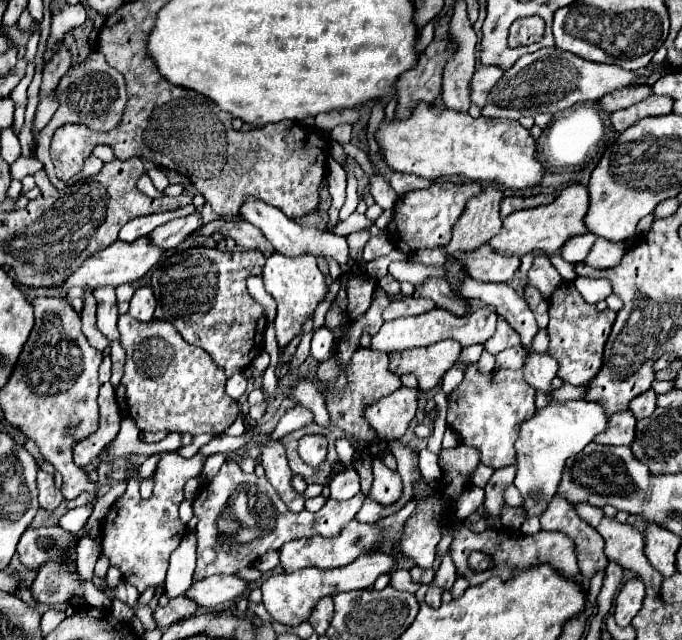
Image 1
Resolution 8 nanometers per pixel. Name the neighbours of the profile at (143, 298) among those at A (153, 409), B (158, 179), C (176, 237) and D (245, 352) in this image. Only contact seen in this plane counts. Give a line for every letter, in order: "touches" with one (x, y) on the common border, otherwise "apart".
A: touches (138, 319)
B: apart
C: apart
D: touches (156, 299)

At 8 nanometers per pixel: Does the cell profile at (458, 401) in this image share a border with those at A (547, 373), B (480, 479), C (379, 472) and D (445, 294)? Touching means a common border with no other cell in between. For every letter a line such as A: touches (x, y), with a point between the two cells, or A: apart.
A: touches (527, 382)
B: touches (487, 465)
C: apart
D: apart

